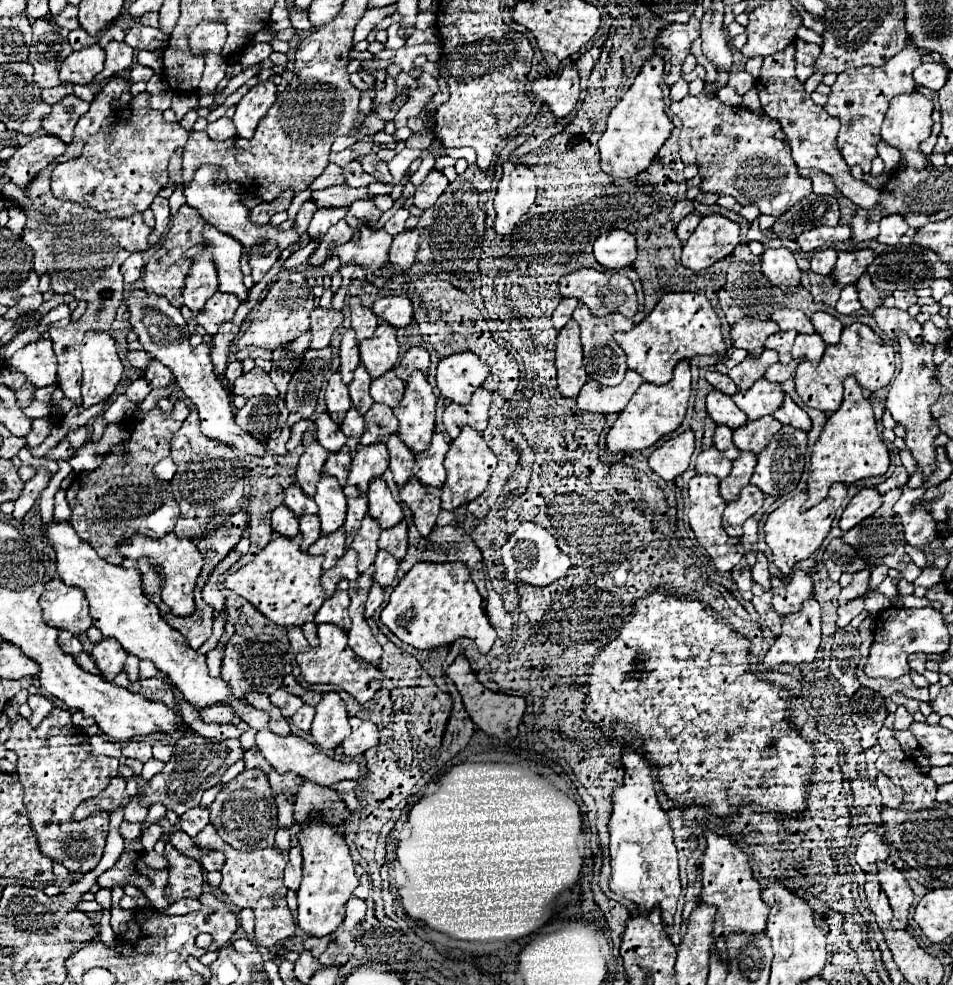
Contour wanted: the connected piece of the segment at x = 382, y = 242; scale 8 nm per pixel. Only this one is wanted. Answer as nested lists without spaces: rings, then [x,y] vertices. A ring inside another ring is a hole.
[[[366,226],[360,228],[360,240],[358,242],[346,242],[346,244],[330,244],[330,256],[338,258],[340,264],[354,262],[356,266],[378,270],[388,260],[388,246],[392,242],[392,236],[386,230],[370,230]]]

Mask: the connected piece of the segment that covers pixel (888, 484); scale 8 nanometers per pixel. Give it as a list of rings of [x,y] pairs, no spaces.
[[[890,465],[887,475],[888,478],[876,486],[876,490],[878,490],[880,494],[886,494],[886,492],[892,490],[892,488],[902,488],[902,486],[908,482],[910,477],[904,466],[895,465]]]

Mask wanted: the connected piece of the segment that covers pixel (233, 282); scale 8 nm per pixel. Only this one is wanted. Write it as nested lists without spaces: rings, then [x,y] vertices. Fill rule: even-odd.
[[[210,224],[204,226],[204,238],[206,238],[204,244],[214,254],[214,264],[220,278],[218,290],[226,294],[234,294],[240,298],[240,302],[246,302],[248,288],[244,286],[240,272],[240,258],[242,258],[240,242],[232,240],[232,236],[226,236],[224,232],[212,228]]]

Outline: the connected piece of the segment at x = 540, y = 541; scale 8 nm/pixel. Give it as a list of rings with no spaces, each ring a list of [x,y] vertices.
[[[522,522],[520,528],[502,546],[502,560],[506,568],[506,578],[510,582],[522,582],[532,586],[548,586],[554,580],[566,576],[570,568],[570,558],[558,548],[554,536],[550,536],[542,526],[534,522]]]

